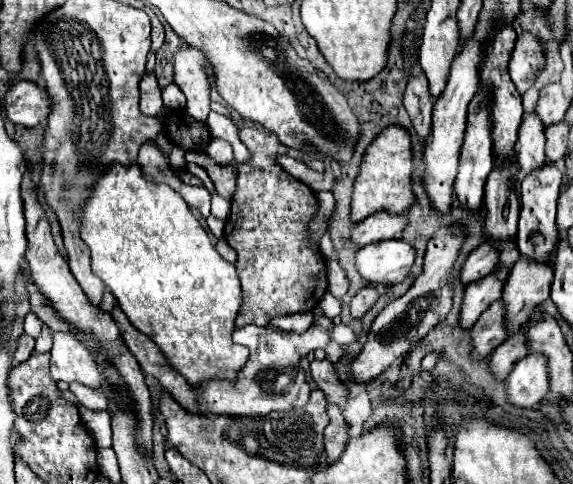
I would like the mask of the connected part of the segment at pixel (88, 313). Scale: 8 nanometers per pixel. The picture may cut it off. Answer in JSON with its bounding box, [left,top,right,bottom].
[22,177,152,457]

